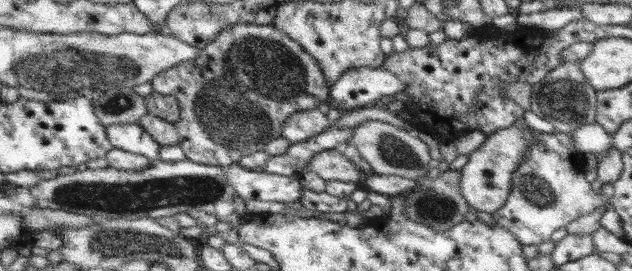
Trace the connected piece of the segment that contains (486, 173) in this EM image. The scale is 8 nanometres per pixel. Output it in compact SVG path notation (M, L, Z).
M512 125L487 134L484 144L469 154L468 162L461 169L460 192L469 206L493 215L506 202L512 173L522 163L524 153L532 143L536 143L532 132L520 126Z

